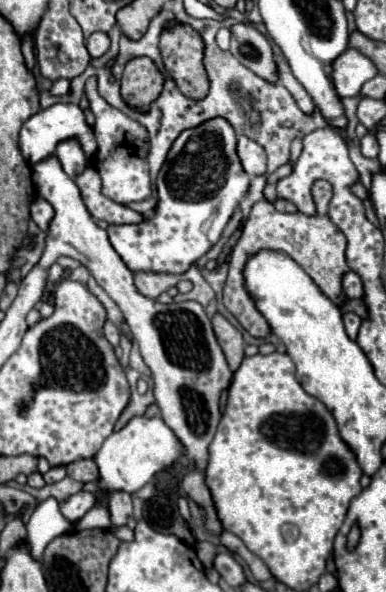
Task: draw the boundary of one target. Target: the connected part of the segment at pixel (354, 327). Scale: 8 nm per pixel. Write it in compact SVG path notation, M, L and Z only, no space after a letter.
M347 312L347 314L343 314L343 322L345 322L347 336L349 336L351 340L355 340L355 338L357 338L357 330L359 330L359 326L361 326L361 318L359 318L357 314L353 314L353 312Z

